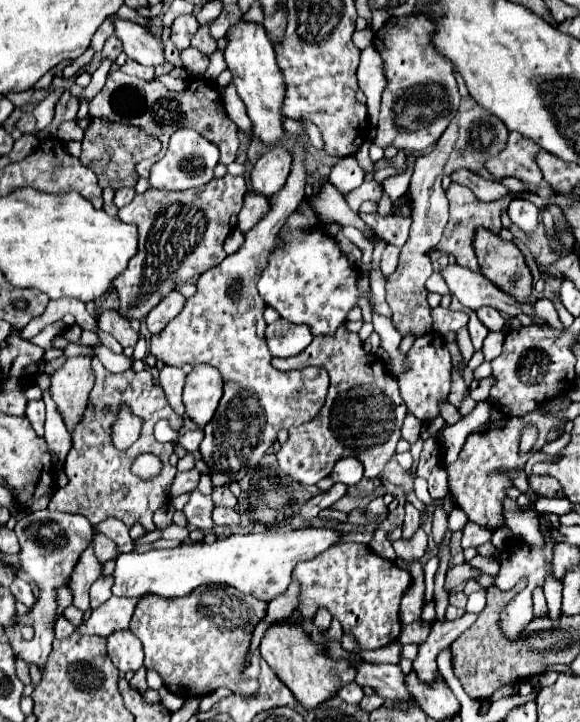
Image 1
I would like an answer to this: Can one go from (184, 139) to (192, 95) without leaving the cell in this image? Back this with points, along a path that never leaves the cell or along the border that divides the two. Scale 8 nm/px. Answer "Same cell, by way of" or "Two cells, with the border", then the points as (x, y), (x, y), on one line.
Two cells, with the border (167, 149), (170, 137), (176, 131), (185, 128), (193, 129), (219, 149), (219, 163)

